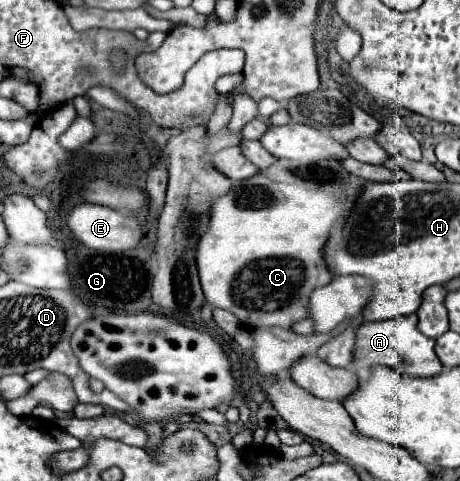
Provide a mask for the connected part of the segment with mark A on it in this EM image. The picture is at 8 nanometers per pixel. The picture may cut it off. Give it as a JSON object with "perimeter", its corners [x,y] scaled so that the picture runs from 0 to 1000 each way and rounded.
{"perimeter":[[[854,659],[841,667],[798,667],[776,680],[776,705],[767,721],[767,767],[785,792],[802,788],[802,763],[837,759],[885,784],[946,784],[963,771],[954,742],[946,738],[946,709],[924,701],[907,684],[907,659]]]}

